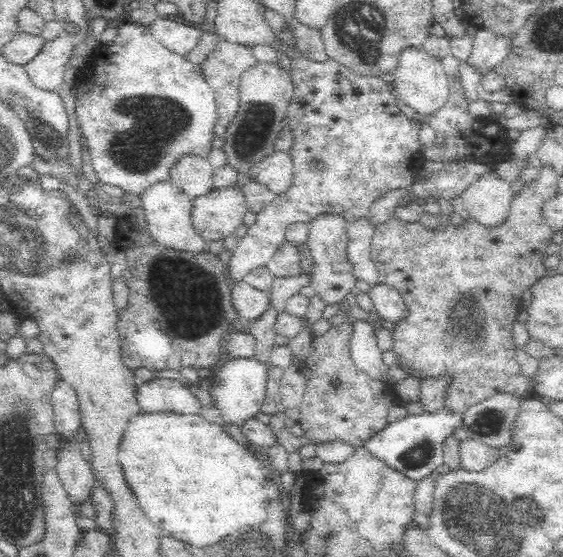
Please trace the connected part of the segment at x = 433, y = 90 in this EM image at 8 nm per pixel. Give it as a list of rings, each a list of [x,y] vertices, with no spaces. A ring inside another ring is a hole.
[[[421,48],[403,50],[393,76],[395,78],[392,82],[393,93],[424,118],[433,117],[448,102],[451,93],[448,74],[441,61],[437,61]]]

